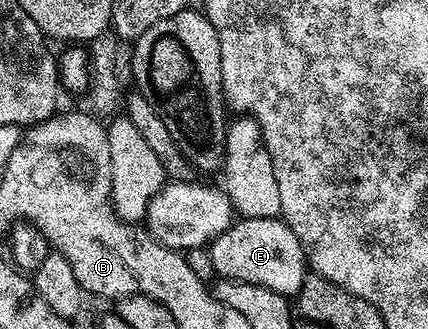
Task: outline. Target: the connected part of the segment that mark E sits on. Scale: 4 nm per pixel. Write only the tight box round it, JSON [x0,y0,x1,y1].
[211,217,306,295]

